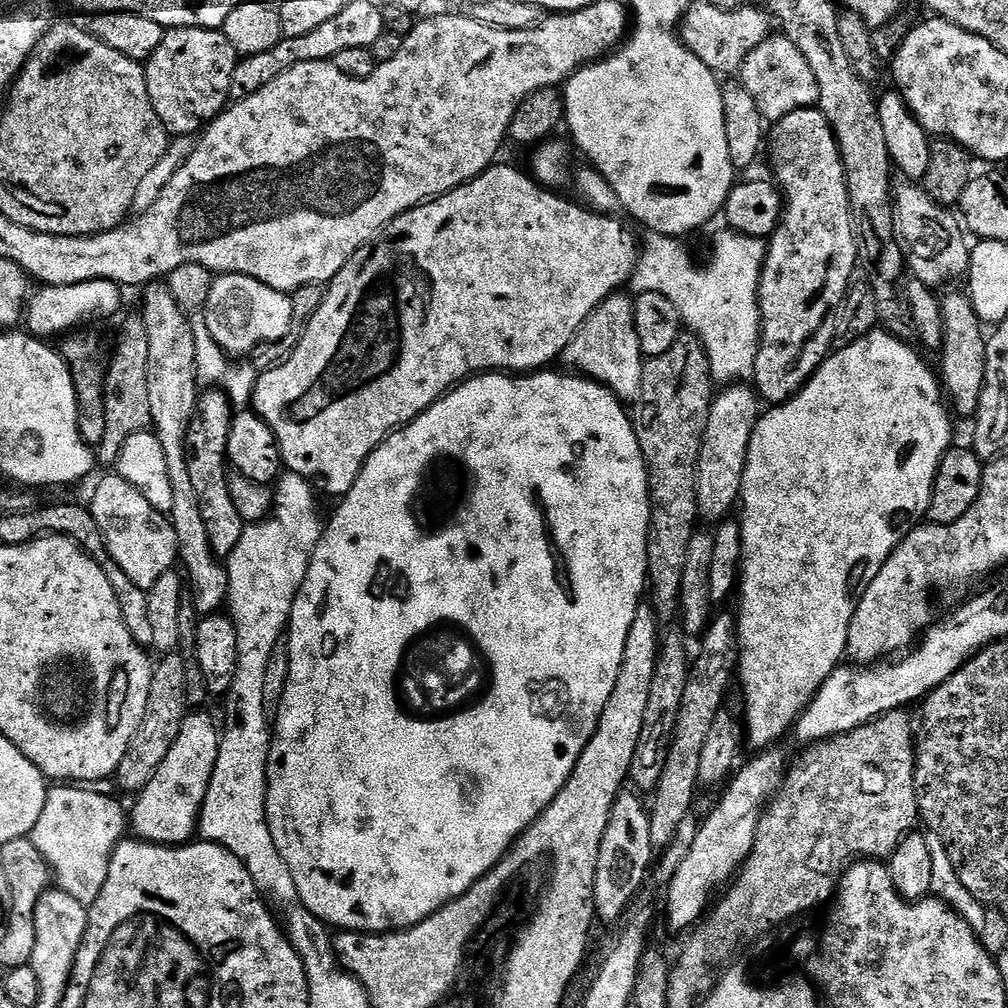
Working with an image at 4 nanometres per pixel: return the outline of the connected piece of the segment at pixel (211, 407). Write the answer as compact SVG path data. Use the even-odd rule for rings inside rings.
M208 390L199 397L198 411L188 427L188 439L184 453L186 466L190 470L190 482L194 482L194 490L198 490L198 506L202 506L202 519L206 522L206 534L210 536L210 546L217 558L227 558L238 546L245 530L242 514L238 514L234 506L234 498L230 496L228 477L228 439L234 415L234 405L223 391Z

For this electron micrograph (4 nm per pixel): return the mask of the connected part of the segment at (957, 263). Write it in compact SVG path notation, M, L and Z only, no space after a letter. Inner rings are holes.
M916 182L895 185L894 207L896 234L904 249L907 271L933 290L939 289L939 284L948 284L951 280L963 281L968 275L972 250L961 221L955 216L956 221L945 205L934 202L928 191Z

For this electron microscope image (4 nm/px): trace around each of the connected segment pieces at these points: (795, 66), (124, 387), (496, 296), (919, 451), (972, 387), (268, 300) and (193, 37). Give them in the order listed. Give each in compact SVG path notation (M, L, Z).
M773 34L766 42L762 42L762 46L750 50L746 62L740 68L738 79L746 86L746 90L750 90L754 103L764 115L765 121L768 122L786 118L786 114L794 114L794 110L815 108L820 102L818 82L814 78L814 70L810 70L810 62L806 62L806 58L802 58L802 50L798 50L798 46L794 46L794 42L790 42L790 38L783 34Z
M143 315L132 316L120 328L120 337L116 340L116 349L112 352L112 361L106 364L104 373L104 417L106 418L106 434L98 446L98 460L101 465L115 465L122 454L122 446L126 446L126 438L130 434L145 431L152 423L150 412L150 338L146 338L146 326Z
M497 163L487 168L468 184L460 184L446 194L436 196L408 212L391 220L382 235L371 244L360 248L349 258L346 266L327 285L322 306L310 318L296 349L276 368L259 373L255 377L250 393L250 404L263 418L270 430L274 430L280 447L280 458L288 472L303 476L309 482L321 484L330 495L342 498L354 486L364 465L364 459L379 446L386 437L398 428L421 416L431 404L438 402L457 384L473 374L507 370L512 374L538 372L549 367L551 360L559 361L566 346L578 334L578 330L590 318L590 314L607 296L615 296L636 275L636 266L641 263L642 252L636 248L636 236L623 223L623 219L604 216L592 211L580 202L571 204L560 194L536 183L531 175L507 168Z
M873 330L864 339L854 341L848 348L833 351L828 359L821 362L819 370L808 379L808 383L797 396L792 396L785 404L769 407L754 426L740 487L739 503L742 508L744 504L744 516L739 517L742 558L738 581L738 684L744 687L742 724L746 729L747 747L752 747L752 750L767 750L779 741L776 740L779 736L784 736L787 732L789 735L796 720L807 710L808 704L818 694L826 678L830 678L832 671L841 667L848 650L850 622L854 618L857 600L878 574L878 570L882 570L888 555L894 551L897 544L904 541L905 534L912 531L928 515L936 471L941 458L953 443L952 424L948 421L950 408L937 373L928 369L927 362L908 343L907 339L889 336L883 330Z
M967 291L948 292L945 296L941 295L939 301L944 327L944 344L938 352L938 357L940 357L938 372L942 377L947 399L955 415L957 412L960 416L972 418L975 417L980 405L982 390L986 382L986 346L988 345L986 332Z
M226 272L213 279L202 318L214 342L218 342L221 353L247 357L257 344L270 344L288 333L294 318L294 306L289 293L274 290L266 286L266 282L258 282L258 278Z
M170 28L162 46L144 64L146 86L154 114L173 137L195 137L212 123L229 103L230 78L238 57L222 30L215 28Z

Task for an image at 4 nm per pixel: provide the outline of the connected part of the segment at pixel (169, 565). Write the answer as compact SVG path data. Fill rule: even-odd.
M119 474L111 475L102 477L92 492L90 507L94 520L98 522L98 528L102 530L102 538L106 542L107 559L112 560L111 563L115 567L125 571L126 576L136 586L147 590L154 586L154 582L158 582L158 578L162 578L162 574L173 571L177 567L178 542L174 534L174 526L165 513L154 510L154 506L150 506L150 502L146 502L142 490L138 490L130 482L126 482L126 478L122 478Z

